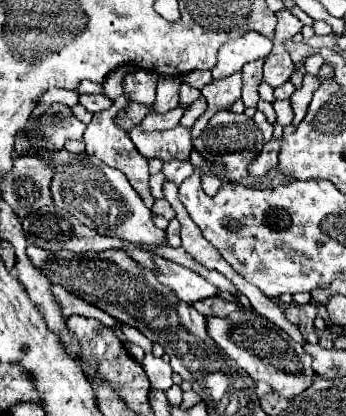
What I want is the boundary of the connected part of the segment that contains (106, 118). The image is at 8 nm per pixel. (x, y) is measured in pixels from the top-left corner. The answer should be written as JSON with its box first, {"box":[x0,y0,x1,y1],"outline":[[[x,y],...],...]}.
{"box":[84,94,156,208],"outline":[[[122,94],[122,96],[119,96],[114,100],[113,106],[106,110],[106,112],[98,112],[98,114],[94,114],[94,118],[92,118],[92,122],[88,124],[86,134],[84,134],[86,152],[98,156],[104,164],[108,164],[108,166],[118,168],[120,172],[124,172],[126,178],[130,180],[132,188],[138,192],[138,196],[142,196],[144,204],[146,204],[148,208],[152,208],[154,202],[156,202],[156,198],[150,194],[150,182],[148,182],[148,178],[150,178],[150,172],[148,172],[148,160],[146,160],[146,158],[134,148],[134,144],[132,144],[132,140],[130,140],[128,133],[119,129],[114,122],[116,114],[130,102],[131,100],[128,95]]]}

